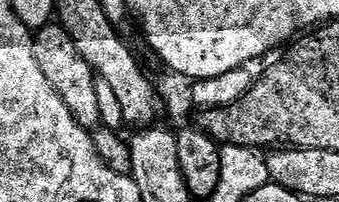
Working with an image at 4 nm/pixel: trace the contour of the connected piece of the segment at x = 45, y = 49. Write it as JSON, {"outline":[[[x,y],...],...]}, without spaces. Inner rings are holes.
{"outline":[[[50,23],[33,33],[33,50],[35,59],[39,59],[39,68],[43,71],[43,75],[47,75],[59,99],[67,103],[67,111],[71,111],[75,123],[90,131],[98,128],[101,125],[99,98],[95,92],[98,76],[87,63],[87,59],[79,55],[79,47],[75,47],[71,35],[67,35],[67,31],[63,31],[61,25]]]}

